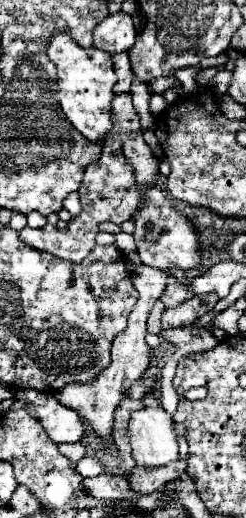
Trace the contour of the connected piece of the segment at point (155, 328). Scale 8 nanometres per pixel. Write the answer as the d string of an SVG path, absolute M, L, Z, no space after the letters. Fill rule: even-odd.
M157 301L151 311L151 315L149 315L149 319L147 319L147 331L149 333L153 333L153 335L161 333L161 313L163 311L165 311L165 305L161 301Z

